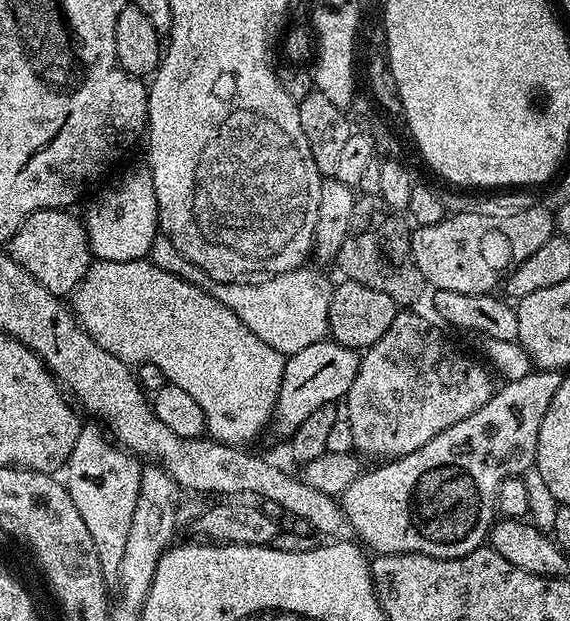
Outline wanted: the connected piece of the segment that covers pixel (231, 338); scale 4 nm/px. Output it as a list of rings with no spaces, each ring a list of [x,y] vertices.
[[[149,259],[140,261],[95,260],[89,271],[84,275],[82,282],[75,287],[72,300],[74,300],[72,312],[78,318],[82,330],[96,343],[100,343],[100,347],[104,347],[104,351],[116,355],[116,359],[120,359],[131,367],[137,366],[143,361],[156,363],[156,367],[160,367],[160,371],[164,371],[169,384],[184,387],[184,391],[188,391],[188,395],[192,395],[192,399],[196,399],[196,403],[200,405],[200,411],[204,411],[206,433],[213,440],[223,441],[226,445],[246,447],[249,446],[249,441],[254,441],[261,435],[262,428],[265,425],[267,428],[271,424],[274,416],[274,404],[278,398],[280,383],[282,382],[282,372],[286,366],[283,354],[277,353],[272,347],[268,347],[268,343],[264,343],[264,339],[252,335],[252,331],[248,331],[248,327],[244,327],[244,323],[240,323],[240,319],[236,319],[236,315],[232,315],[232,311],[228,311],[228,307],[224,307],[224,303],[220,303],[220,299],[216,299],[203,286],[188,283],[168,271],[160,271],[160,267],[153,265]]]

